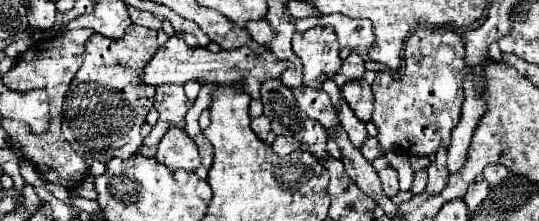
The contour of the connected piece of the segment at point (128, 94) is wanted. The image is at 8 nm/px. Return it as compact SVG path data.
M136 24L118 40L110 42L110 38L94 34L86 43L82 68L74 76L62 106L62 132L76 154L102 164L116 156L130 158L136 154L142 146L140 126L154 104L154 86L140 82L140 74L156 50L156 30Z

